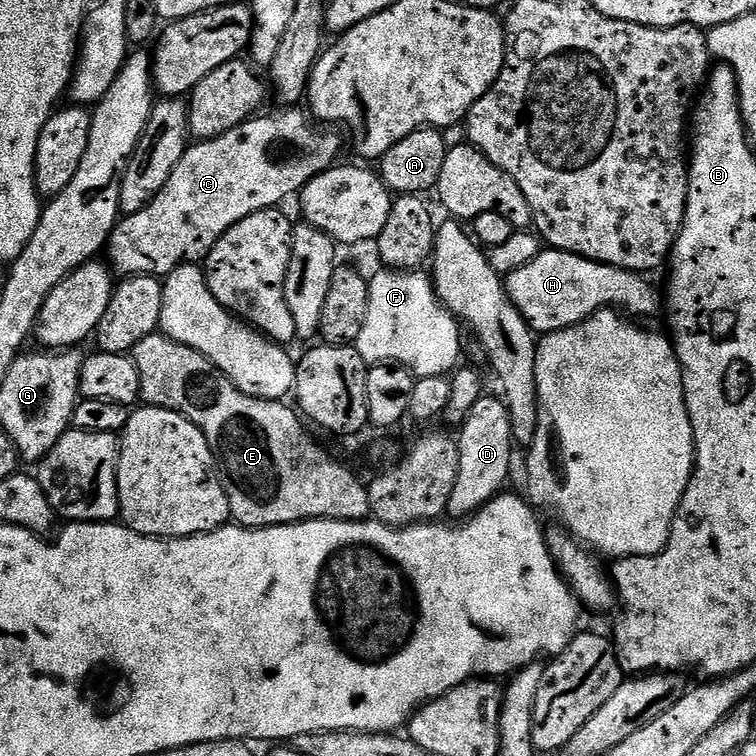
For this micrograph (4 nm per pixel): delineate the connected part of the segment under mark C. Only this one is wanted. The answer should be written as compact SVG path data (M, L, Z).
M288 106L283 110L276 111L280 112L274 113L273 116L264 116L265 114L257 115L251 120L247 120L245 124L239 124L234 130L230 130L218 138L214 138L213 140L201 140L185 148L184 157L178 162L178 166L174 166L174 174L170 174L170 179L166 182L166 186L162 186L162 190L152 199L150 206L146 206L142 210L138 210L129 216L124 216L123 219L117 223L106 245L107 263L111 265L117 273L120 271L119 275L121 277L159 276L163 278L167 276L169 272L173 272L179 264L203 261L205 257L207 257L208 251L218 242L218 238L222 238L222 234L226 234L226 230L230 230L238 222L242 222L242 218L250 218L250 214L258 214L267 208L283 205L282 202L287 196L295 197L300 189L305 188L315 176L322 174L326 170L337 167L339 160L336 159L340 156L340 136L336 132L339 131L317 122L300 106Z

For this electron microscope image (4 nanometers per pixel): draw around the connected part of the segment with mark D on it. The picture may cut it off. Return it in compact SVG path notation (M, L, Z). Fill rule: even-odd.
M485 394L478 402L474 402L470 414L459 425L458 432L458 482L454 482L454 494L450 494L447 515L467 518L505 491L504 483L512 468L512 448L514 449L508 407L503 399L496 397L495 400L491 394Z

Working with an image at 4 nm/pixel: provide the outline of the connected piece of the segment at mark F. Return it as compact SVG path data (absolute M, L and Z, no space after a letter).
M380 270L369 279L368 289L370 310L366 310L366 326L362 326L354 347L369 365L387 362L421 377L448 376L461 363L461 325L440 303L435 284L423 271Z

